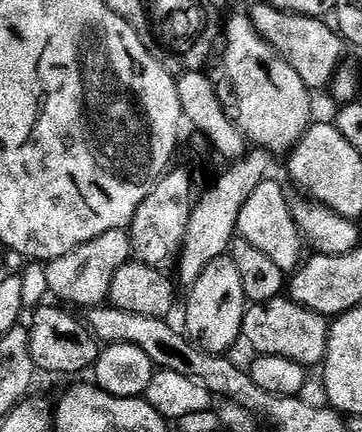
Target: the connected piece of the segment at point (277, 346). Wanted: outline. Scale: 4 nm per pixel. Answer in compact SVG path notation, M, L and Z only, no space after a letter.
M289 296L273 298L271 302L256 302L247 309L243 318L241 337L255 351L255 355L284 356L296 364L321 367L326 360L330 340L330 322L306 306L301 306Z

